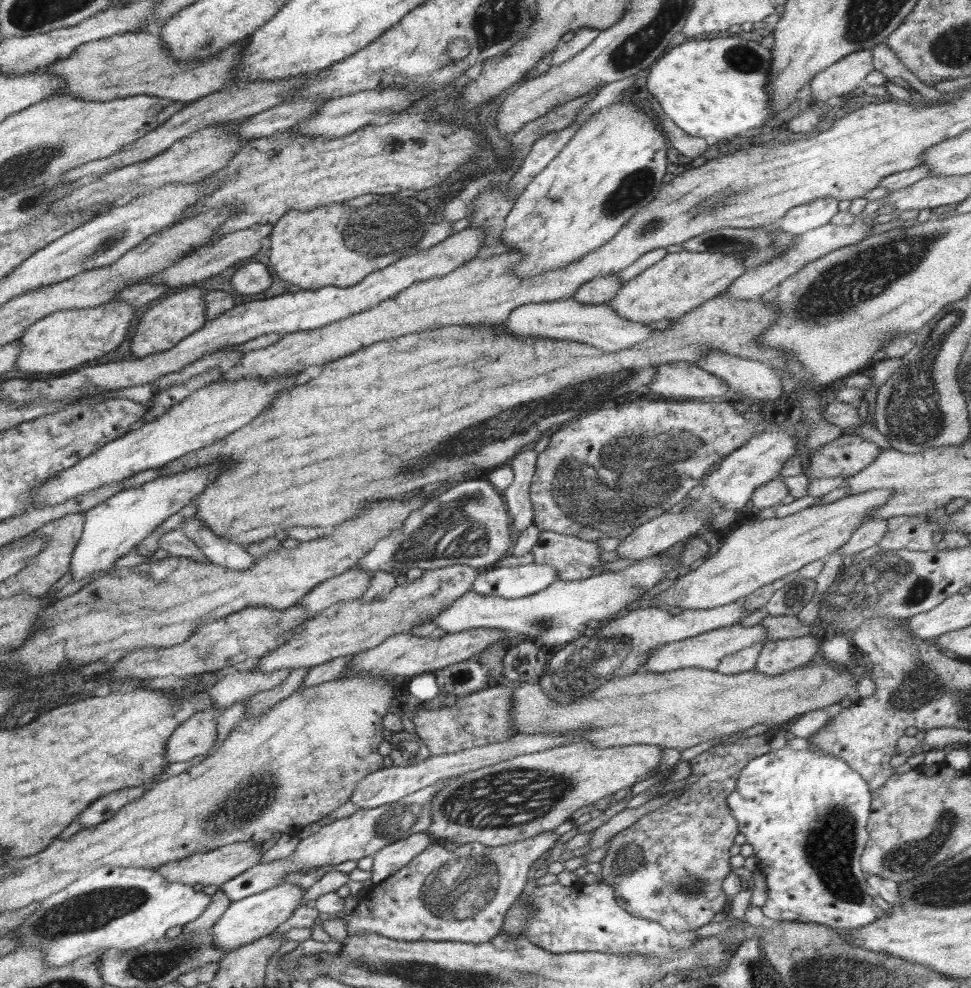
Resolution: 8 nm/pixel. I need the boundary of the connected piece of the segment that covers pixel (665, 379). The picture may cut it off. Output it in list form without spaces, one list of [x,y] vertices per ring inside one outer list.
[[[695,363],[659,364],[648,393],[679,400],[717,400],[729,391],[725,380]]]

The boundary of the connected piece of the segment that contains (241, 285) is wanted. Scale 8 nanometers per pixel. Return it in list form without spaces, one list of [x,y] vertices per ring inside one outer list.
[[[248,262],[232,276],[232,286],[241,296],[263,294],[272,284],[272,276],[260,262]]]

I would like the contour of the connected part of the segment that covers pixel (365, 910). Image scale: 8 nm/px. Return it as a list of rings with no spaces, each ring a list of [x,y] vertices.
[[[553,831],[541,832],[531,839],[500,846],[488,846],[471,842],[459,845],[455,851],[448,851],[444,843],[432,842],[404,868],[385,878],[382,882],[367,885],[360,894],[357,907],[342,915],[346,920],[347,934],[364,936],[368,933],[382,935],[389,939],[403,941],[438,941],[483,943],[494,938],[501,931],[507,910],[517,902],[530,879],[529,870],[559,836]]]

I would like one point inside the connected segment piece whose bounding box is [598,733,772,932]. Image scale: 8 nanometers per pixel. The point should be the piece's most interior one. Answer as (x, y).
(669, 867)

